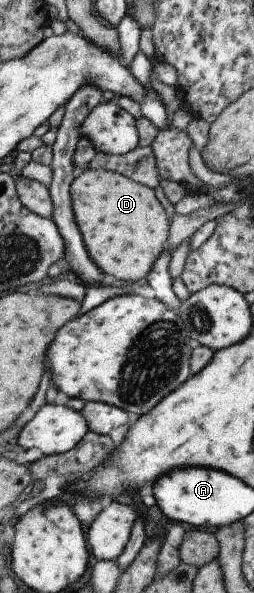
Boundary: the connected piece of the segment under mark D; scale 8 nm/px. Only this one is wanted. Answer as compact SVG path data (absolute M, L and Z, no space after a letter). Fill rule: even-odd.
M98 168L76 172L68 193L86 253L100 272L127 284L145 279L168 237L167 216L153 189L125 175Z

